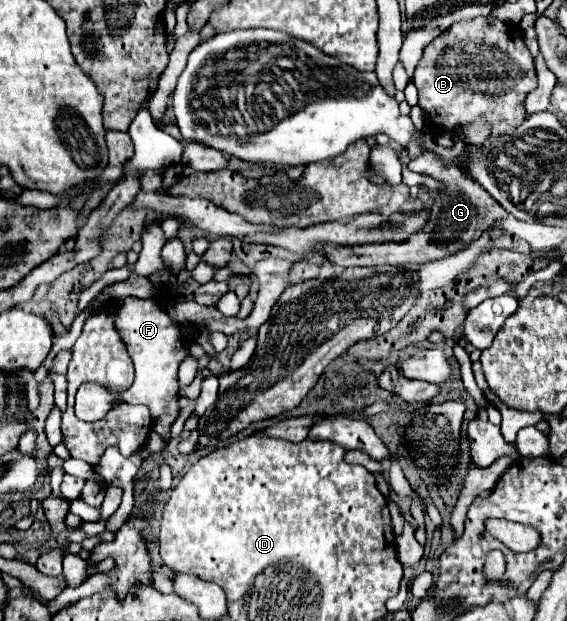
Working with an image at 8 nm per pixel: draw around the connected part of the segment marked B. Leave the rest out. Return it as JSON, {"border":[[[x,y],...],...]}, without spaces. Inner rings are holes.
{"border":[[[494,16],[456,22],[452,28],[448,28],[448,32],[442,32],[436,40],[432,40],[432,44],[428,44],[428,48],[424,48],[424,56],[414,70],[412,82],[420,94],[418,106],[428,114],[430,120],[438,122],[442,130],[456,130],[458,126],[466,126],[476,116],[488,118],[492,124],[492,136],[500,136],[508,128],[518,128],[526,120],[524,98],[536,88],[534,60],[522,36],[524,34],[518,26],[500,22]],[[502,72],[506,72],[504,78],[500,78]]]}

